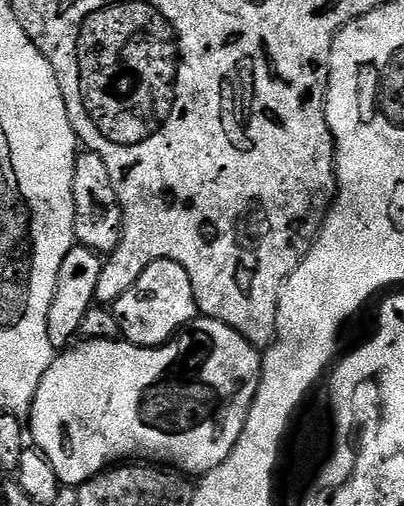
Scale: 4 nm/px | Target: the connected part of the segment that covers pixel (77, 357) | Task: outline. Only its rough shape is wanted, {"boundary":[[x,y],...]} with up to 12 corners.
{"boundary":[[197,318],[53,358],[30,439],[65,487],[229,459],[261,352]]}

